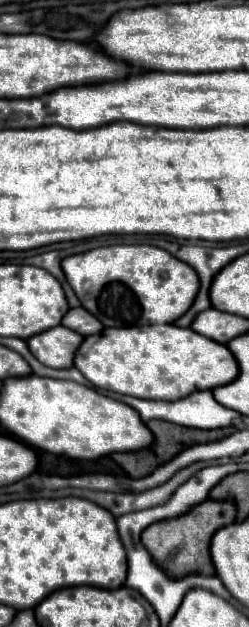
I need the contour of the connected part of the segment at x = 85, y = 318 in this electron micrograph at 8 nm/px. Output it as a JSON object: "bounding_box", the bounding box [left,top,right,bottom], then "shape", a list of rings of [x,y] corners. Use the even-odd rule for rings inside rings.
{"bounding_box":[62,308,102,336],"shape":[[[72,308],[66,312],[66,316],[62,318],[62,326],[82,334],[82,336],[92,336],[92,334],[98,334],[102,332],[102,324],[90,316],[90,312],[86,312],[86,308]]]}

